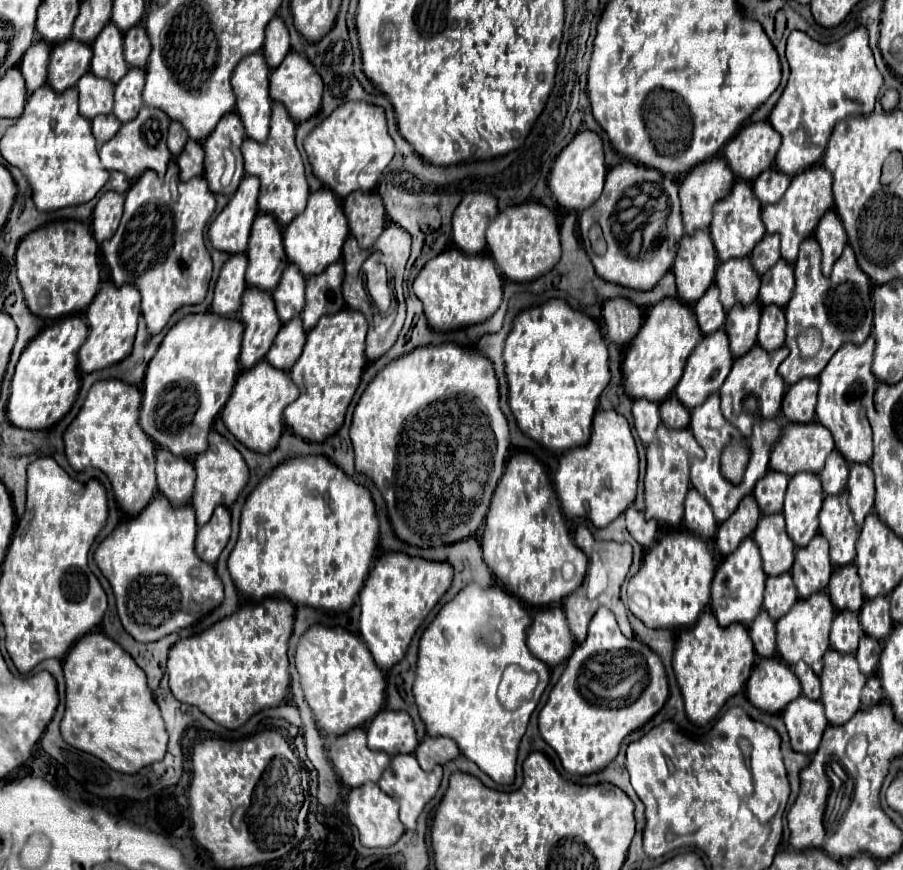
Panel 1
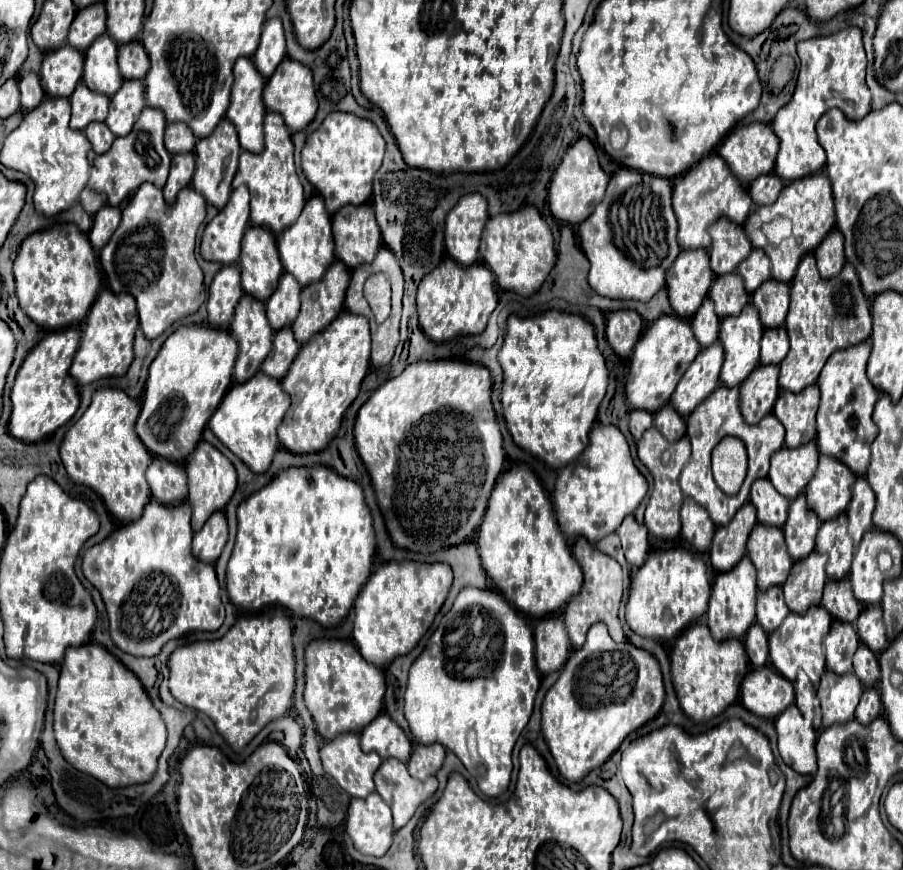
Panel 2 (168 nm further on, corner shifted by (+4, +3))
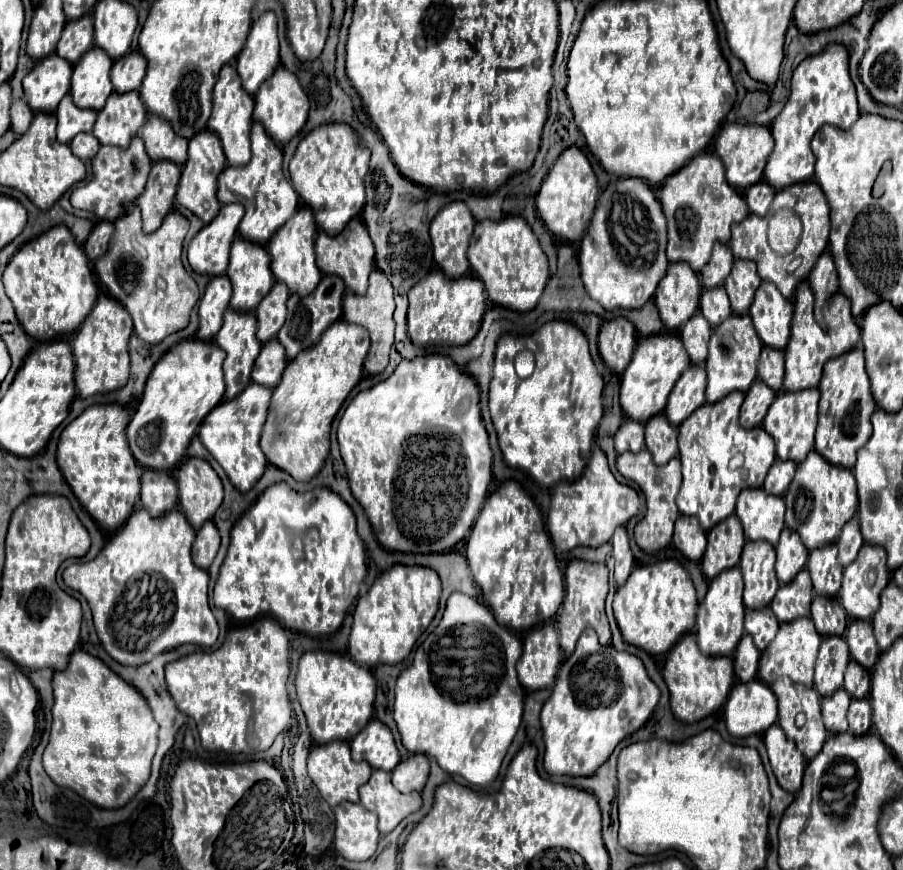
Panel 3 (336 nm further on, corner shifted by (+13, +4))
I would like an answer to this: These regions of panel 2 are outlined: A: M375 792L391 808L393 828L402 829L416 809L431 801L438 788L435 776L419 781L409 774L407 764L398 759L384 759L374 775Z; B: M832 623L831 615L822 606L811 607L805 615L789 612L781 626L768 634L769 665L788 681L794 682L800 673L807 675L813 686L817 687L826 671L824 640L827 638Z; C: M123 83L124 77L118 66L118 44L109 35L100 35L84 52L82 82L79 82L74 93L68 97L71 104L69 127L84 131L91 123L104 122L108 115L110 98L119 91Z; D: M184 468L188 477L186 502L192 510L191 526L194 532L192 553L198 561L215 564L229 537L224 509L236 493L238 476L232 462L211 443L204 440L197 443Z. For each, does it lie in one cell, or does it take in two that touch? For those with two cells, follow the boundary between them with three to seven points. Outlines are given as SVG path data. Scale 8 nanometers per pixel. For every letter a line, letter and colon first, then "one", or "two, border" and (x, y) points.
A: one
B: one
C: two, border (82, 82), (92, 90), (105, 94), (109, 98)
D: two, border (223, 512), (216, 510), (194, 532)

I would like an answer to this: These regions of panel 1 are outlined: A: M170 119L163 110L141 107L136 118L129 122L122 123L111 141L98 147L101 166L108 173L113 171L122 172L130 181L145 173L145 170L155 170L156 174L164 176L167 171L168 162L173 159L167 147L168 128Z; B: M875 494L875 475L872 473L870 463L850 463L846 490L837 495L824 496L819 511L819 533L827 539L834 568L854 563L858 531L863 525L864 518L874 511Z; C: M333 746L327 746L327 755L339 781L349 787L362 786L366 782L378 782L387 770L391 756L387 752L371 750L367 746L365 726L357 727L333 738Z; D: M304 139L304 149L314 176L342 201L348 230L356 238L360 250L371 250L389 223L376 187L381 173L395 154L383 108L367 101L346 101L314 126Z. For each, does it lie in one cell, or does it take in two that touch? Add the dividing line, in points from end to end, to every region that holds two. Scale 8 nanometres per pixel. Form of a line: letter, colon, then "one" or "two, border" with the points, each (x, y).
A: one
B: two, border (846, 490), (848, 507), (858, 528)
C: one
D: two, border (375, 191), (362, 192), (356, 189), (348, 193), (341, 200)

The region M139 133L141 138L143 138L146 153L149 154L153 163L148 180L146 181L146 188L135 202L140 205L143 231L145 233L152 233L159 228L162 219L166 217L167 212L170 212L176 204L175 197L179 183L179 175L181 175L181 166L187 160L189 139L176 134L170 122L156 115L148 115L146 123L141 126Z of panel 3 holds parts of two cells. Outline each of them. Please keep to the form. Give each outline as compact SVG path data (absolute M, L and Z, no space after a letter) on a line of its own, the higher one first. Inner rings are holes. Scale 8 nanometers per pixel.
M148 115L139 133L152 161L170 160L180 167L186 163L189 139L176 134L164 118Z
M170 160L153 161L146 188L135 202L140 205L143 231L154 232L175 206L181 167Z

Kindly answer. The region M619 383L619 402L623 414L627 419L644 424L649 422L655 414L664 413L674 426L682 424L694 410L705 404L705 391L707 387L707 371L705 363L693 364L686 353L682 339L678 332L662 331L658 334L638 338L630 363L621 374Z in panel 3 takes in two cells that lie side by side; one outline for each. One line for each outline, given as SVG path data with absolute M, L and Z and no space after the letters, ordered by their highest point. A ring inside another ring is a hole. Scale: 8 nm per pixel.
M665 330L638 338L630 363L620 376L619 402L625 417L644 424L655 414L663 413L674 383L690 363L691 358L678 332Z
M705 363L693 364L681 374L674 383L666 403L666 418L674 426L682 424L694 410L705 404L705 391L707 387L707 371Z

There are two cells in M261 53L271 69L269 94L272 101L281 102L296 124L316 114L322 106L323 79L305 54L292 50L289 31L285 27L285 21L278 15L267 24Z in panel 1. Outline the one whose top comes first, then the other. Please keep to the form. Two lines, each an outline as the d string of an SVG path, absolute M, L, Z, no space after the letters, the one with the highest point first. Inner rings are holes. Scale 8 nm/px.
M275 15L267 24L266 34L264 34L264 44L261 51L264 61L267 61L270 69L274 69L283 62L291 49L290 35L285 27L285 21Z
M291 49L283 62L271 69L269 94L272 101L281 102L296 124L308 120L320 110L323 90L323 79L305 54L297 53L297 51Z

